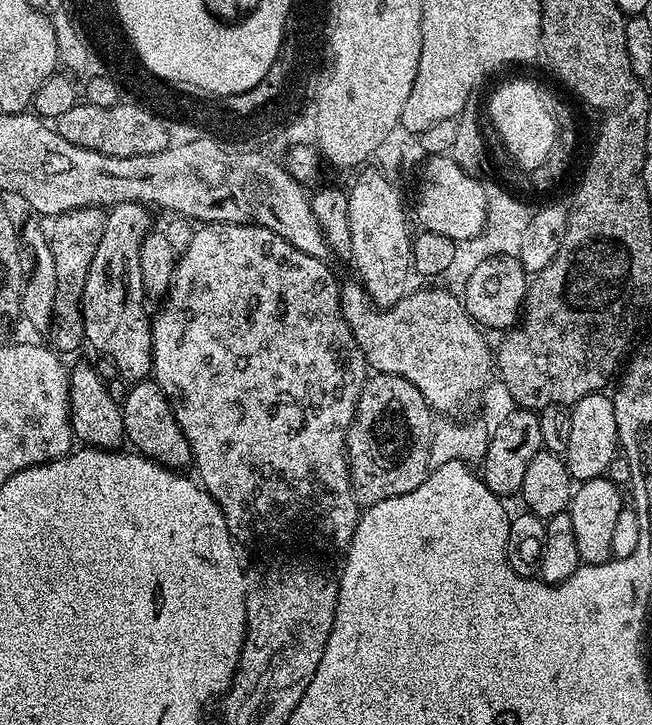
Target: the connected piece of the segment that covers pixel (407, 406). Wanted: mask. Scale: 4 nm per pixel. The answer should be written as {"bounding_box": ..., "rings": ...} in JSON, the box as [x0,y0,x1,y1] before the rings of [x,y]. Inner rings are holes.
{"bounding_box":[346,372,434,506],"rings":[[[385,372],[369,375],[346,438],[349,464],[356,479],[356,497],[361,506],[395,500],[398,494],[420,490],[434,464],[433,431],[434,413],[418,386]]]}

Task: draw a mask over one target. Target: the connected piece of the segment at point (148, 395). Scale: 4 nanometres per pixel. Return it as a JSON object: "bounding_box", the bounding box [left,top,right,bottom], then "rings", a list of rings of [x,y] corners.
{"bounding_box":[122,378,192,469],"rings":[[[145,378],[135,381],[129,388],[132,389],[122,396],[127,443],[141,456],[149,456],[166,468],[187,469],[192,464],[190,442],[186,442],[186,434],[182,434],[182,426],[178,426],[178,418],[174,418],[174,410],[160,385],[155,379]]]}

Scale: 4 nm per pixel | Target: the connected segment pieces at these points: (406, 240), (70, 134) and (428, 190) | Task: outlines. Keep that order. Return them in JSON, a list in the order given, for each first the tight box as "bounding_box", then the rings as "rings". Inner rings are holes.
[{"bounding_box":[347,169,412,308],"rings":[[[363,169],[356,175],[354,184],[347,189],[348,200],[347,210],[349,211],[350,223],[350,244],[351,244],[351,263],[358,273],[362,285],[368,292],[373,303],[380,308],[392,307],[403,297],[408,290],[408,276],[411,277],[412,261],[412,232],[408,230],[408,220],[402,204],[402,198],[395,186],[388,180],[390,179],[381,169]]]},{"bounding_box":[54,102,165,158],"rings":[[[78,102],[66,114],[62,114],[54,122],[55,130],[66,138],[66,142],[74,142],[74,146],[82,146],[86,150],[94,150],[102,154],[110,154],[118,158],[142,156],[152,149],[164,145],[165,133],[160,120],[148,116],[139,108],[107,108],[94,106],[87,102]]]},{"bounding_box":[418,155,488,240],"rings":[[[449,155],[431,156],[421,167],[418,218],[425,231],[443,234],[451,240],[471,240],[480,235],[486,223],[488,194],[477,177],[470,176]]]}]

